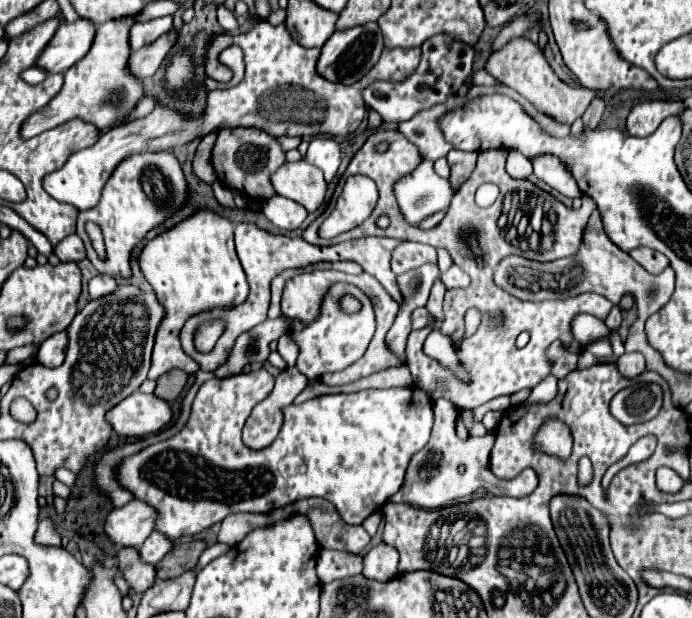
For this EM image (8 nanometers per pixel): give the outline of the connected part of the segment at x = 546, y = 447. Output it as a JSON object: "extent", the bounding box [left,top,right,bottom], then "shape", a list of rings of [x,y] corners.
{"extent":[536,421,572,459],"shape":[[[550,421],[548,425],[540,427],[536,439],[538,451],[556,455],[560,459],[568,459],[572,452],[572,435],[564,423]]]}

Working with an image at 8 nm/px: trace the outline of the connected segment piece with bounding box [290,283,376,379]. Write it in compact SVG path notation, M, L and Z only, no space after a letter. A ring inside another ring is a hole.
M334 283L328 293L322 297L322 305L320 305L320 315L308 325L308 323L300 323L300 319L292 319L292 327L290 327L290 335L296 341L296 345L300 347L300 355L296 361L296 367L308 377L308 379L320 379L324 373L334 373L334 371L342 371L346 367L350 367L356 359L360 359L374 335L376 329L376 317L374 317L374 307L372 301L366 299L364 291L360 291L358 287L352 287L348 283ZM350 293L354 295L360 303L362 309L354 315L346 315L340 313L338 309L338 299L340 295Z

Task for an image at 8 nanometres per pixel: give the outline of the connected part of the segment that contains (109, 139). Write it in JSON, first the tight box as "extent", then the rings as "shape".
{"extent":[42,21,420,211],"shape":[[[260,21],[254,29],[244,35],[214,35],[206,45],[204,53],[204,74],[215,74],[218,68],[226,68],[218,61],[218,55],[230,45],[240,45],[246,49],[245,76],[236,87],[226,91],[208,91],[206,95],[206,109],[202,115],[184,115],[178,109],[156,105],[154,111],[142,119],[134,119],[126,125],[116,127],[114,131],[106,131],[94,147],[82,149],[74,153],[68,163],[52,171],[44,177],[42,185],[48,195],[56,201],[70,203],[80,211],[94,207],[100,201],[100,193],[104,183],[110,179],[112,171],[128,157],[144,151],[172,151],[178,145],[192,143],[202,135],[216,133],[220,129],[232,127],[256,127],[266,131],[272,137],[316,137],[316,135],[330,135],[330,137],[348,137],[352,135],[364,115],[366,103],[362,97],[364,87],[372,81],[388,79],[390,83],[400,83],[406,75],[416,71],[416,63],[420,61],[420,47],[408,49],[384,49],[376,67],[358,83],[342,85],[342,83],[328,83],[316,71],[316,59],[320,57],[320,49],[306,49],[288,35],[286,23],[272,25],[268,21]]]}

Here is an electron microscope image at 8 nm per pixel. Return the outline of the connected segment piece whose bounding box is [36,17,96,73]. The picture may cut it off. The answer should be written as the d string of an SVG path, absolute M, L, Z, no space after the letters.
M80 17L76 23L62 23L36 65L44 67L48 73L64 73L86 55L94 37L96 25L90 19Z

